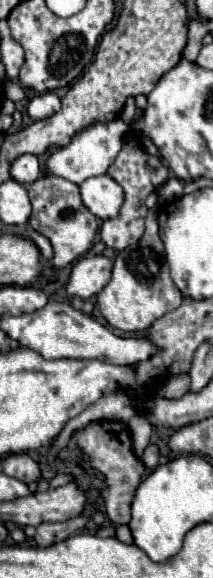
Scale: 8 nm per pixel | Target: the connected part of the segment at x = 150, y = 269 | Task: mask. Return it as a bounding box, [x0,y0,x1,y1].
[97,210,183,330]

